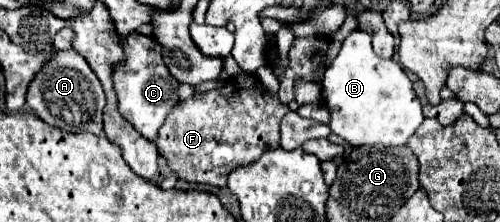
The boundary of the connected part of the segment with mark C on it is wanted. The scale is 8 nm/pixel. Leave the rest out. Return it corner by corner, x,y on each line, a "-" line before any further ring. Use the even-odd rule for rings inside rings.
132,33
128,39
120,39
126,55
126,63
114,71
114,89
118,93
118,109
122,117
146,139
156,141
162,121
178,103
178,81
170,75
162,61
162,47
146,35

